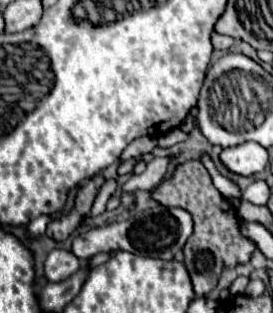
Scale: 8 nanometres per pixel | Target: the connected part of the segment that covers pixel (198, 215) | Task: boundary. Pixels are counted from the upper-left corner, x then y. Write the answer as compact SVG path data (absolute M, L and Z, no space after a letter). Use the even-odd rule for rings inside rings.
M187 161L187 163L179 165L175 169L173 177L169 181L165 181L159 189L153 191L153 199L157 199L165 207L183 207L193 215L195 229L193 229L193 235L189 237L189 241L185 245L185 265L187 265L187 271L191 275L193 289L195 289L197 297L203 297L209 291L213 291L213 287L217 285L219 273L227 263L245 261L243 257L251 257L253 243L243 239L243 235L239 231L239 221L237 221L235 209L213 187L211 175L203 167L203 163ZM239 245L243 245L243 247L247 245L243 257L239 253Z

